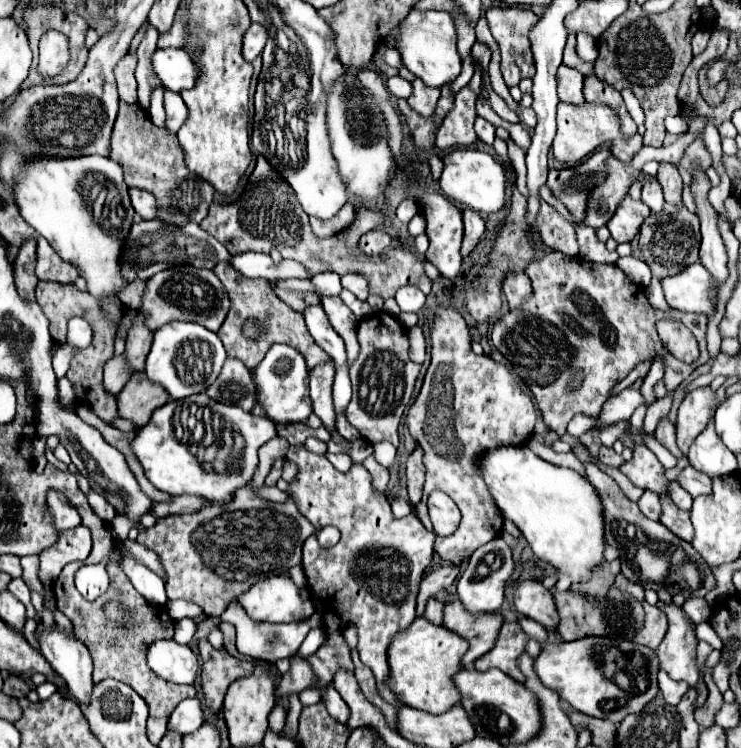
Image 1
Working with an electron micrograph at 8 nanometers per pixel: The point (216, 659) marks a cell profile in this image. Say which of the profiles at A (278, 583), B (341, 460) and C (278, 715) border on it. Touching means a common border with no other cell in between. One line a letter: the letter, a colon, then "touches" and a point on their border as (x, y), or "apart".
A: apart
B: apart
C: apart

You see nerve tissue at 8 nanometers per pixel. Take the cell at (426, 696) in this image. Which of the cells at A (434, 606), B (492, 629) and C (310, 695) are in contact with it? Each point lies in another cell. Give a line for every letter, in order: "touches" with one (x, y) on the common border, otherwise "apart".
A: touches (430, 621)
B: touches (461, 638)
C: apart

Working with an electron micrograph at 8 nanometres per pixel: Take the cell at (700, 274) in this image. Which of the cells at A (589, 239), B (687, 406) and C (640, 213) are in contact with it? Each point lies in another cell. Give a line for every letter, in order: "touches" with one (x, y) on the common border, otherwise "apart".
A: apart
B: apart
C: apart

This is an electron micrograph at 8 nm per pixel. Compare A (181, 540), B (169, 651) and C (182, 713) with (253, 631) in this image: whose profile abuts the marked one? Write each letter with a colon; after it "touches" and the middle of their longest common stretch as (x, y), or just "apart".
A: touches (225, 608)
B: apart
C: apart

